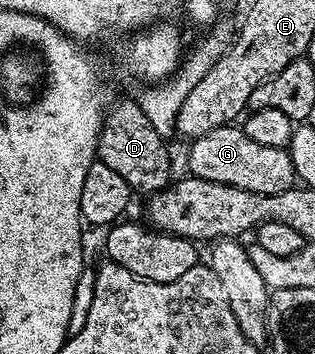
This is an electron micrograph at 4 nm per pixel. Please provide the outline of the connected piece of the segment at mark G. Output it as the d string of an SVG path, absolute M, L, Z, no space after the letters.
M236 124L215 127L215 131L207 131L207 135L192 138L190 145L193 146L189 149L188 172L199 179L263 195L282 193L298 184L299 180L288 149L254 143L246 135L244 128Z

